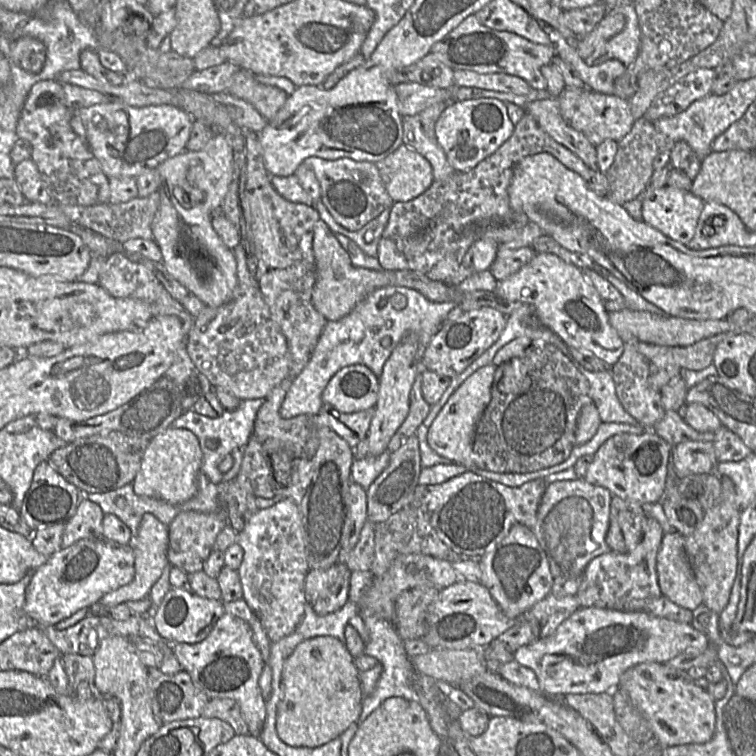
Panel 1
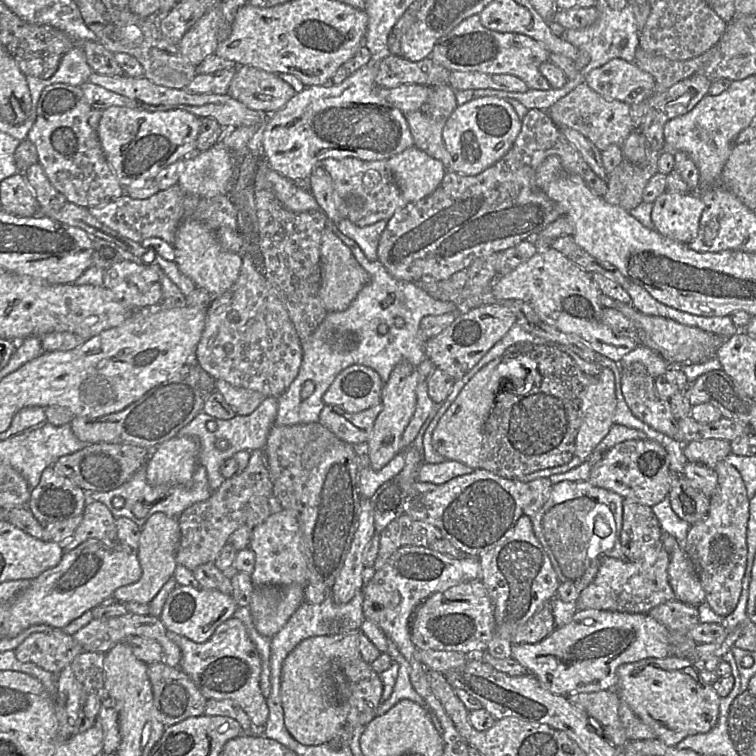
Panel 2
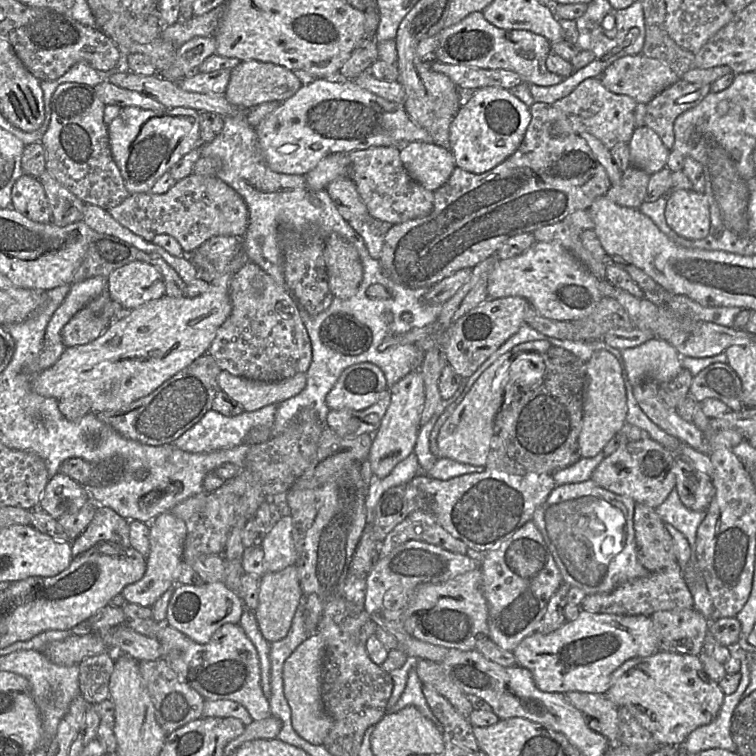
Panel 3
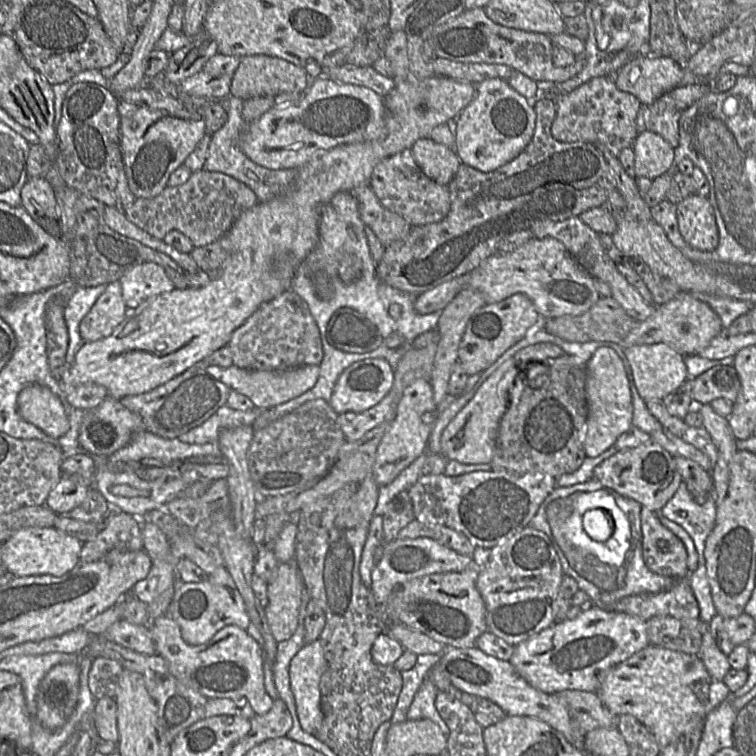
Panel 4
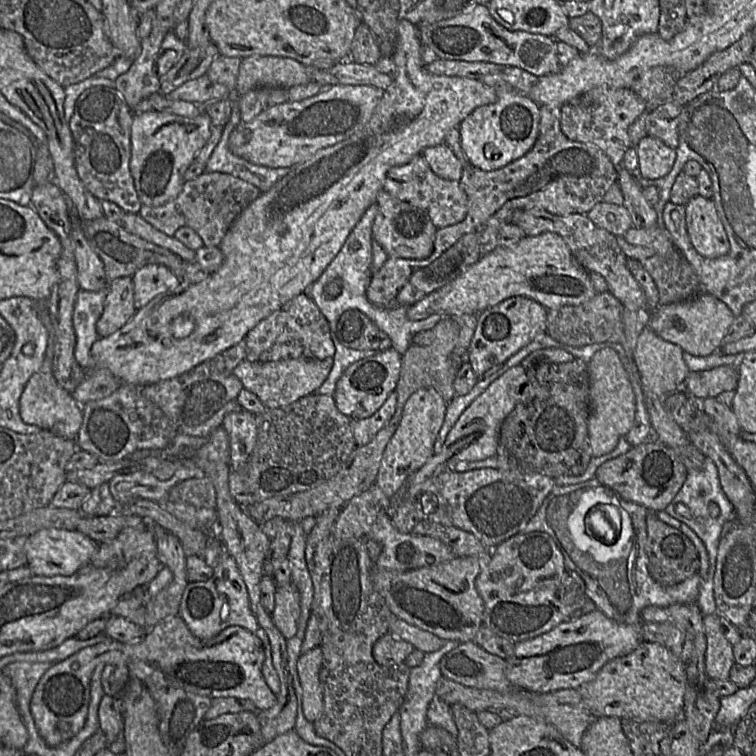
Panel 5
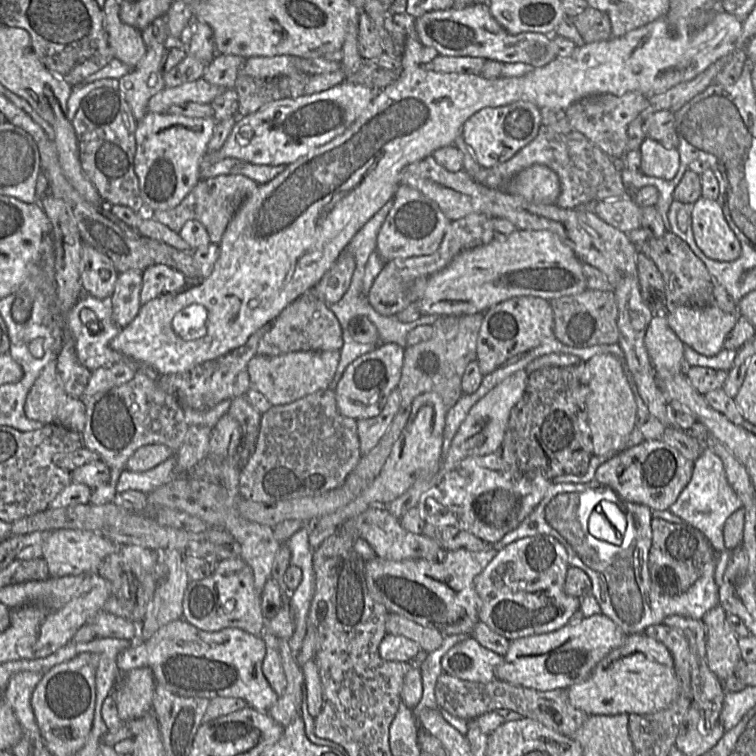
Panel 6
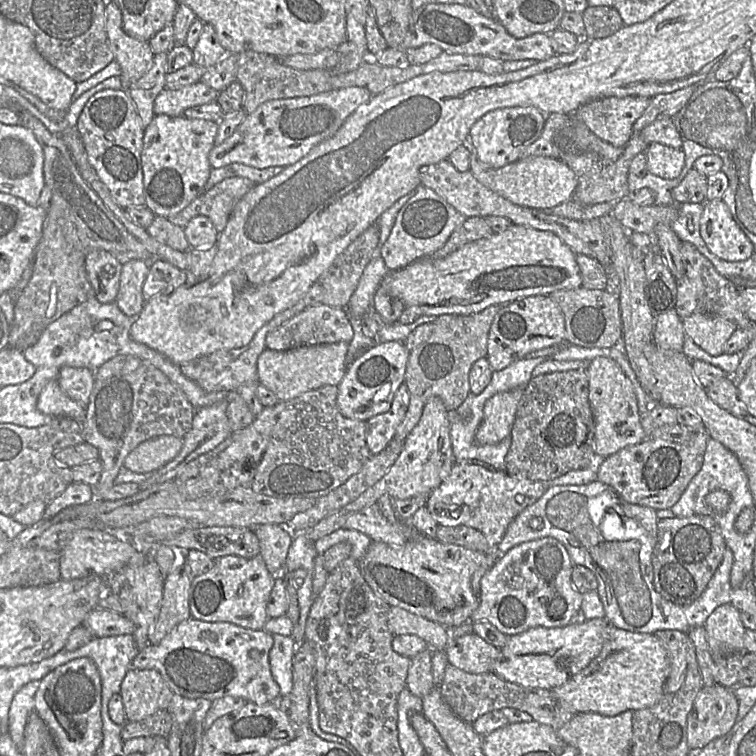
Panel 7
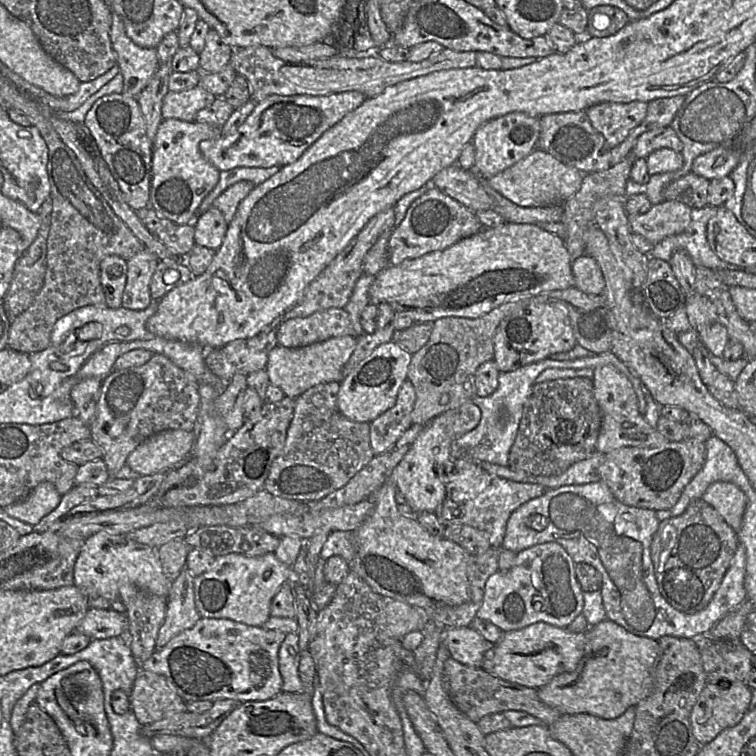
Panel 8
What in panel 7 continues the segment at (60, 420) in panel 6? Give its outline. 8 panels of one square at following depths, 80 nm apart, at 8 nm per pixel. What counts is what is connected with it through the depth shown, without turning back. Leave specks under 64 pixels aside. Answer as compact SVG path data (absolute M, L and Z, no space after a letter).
M58 380L48 382L37 399L37 409L55 418L67 417L83 425L86 408L71 399L60 387Z

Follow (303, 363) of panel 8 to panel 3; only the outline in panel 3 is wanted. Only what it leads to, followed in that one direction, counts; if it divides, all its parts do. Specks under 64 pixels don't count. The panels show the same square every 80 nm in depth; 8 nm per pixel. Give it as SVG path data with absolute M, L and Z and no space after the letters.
M222 371L217 376L217 384L222 392L238 402L245 412L253 412L299 394L306 387L307 377L301 372L277 382L263 382Z

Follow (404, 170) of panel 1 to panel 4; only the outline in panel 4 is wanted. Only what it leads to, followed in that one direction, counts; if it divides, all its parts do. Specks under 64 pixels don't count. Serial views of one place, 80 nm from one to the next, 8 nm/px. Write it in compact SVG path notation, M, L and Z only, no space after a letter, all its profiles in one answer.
M428 138L417 140L410 150L422 172L441 186L451 182L461 164L455 151Z

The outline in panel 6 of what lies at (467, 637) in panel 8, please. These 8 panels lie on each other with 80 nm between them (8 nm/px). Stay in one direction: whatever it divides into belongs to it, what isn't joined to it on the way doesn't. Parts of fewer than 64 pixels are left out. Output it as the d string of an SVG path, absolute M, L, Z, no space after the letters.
M470 636L446 652L441 668L442 672L461 680L488 683L496 679L496 669L502 659Z

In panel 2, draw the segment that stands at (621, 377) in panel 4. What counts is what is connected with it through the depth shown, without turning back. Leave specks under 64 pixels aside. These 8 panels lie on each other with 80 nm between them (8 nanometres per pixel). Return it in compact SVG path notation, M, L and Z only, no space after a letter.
M609 368L588 376L588 387L581 407L575 456L587 457L608 434L614 424L617 406L615 375Z

